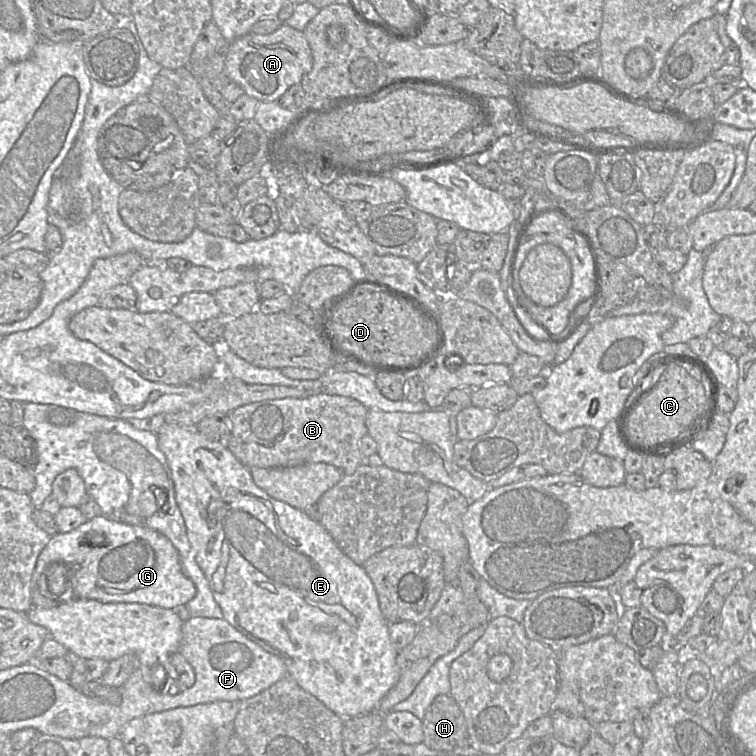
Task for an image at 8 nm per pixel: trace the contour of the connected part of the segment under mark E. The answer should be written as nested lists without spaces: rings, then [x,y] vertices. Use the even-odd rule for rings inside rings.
[[[163,423],[154,433],[157,435],[159,449],[165,455],[172,473],[176,502],[184,518],[196,562],[209,581],[213,597],[220,606],[224,619],[265,651],[280,657],[286,666],[288,676],[336,715],[345,719],[375,712],[380,701],[399,680],[400,670],[396,662],[399,651],[391,641],[390,624],[383,617],[376,589],[364,567],[350,559],[327,530],[319,522],[308,517],[304,510],[276,500],[259,488],[254,483],[250,470],[227,448],[208,440],[193,428]]]

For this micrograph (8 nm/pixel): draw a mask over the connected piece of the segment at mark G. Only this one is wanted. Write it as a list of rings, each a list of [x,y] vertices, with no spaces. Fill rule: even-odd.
[[[102,515],[87,520],[70,532],[51,536],[37,559],[32,576],[32,605],[43,609],[73,597],[178,609],[195,595],[196,587],[184,574],[179,553],[165,535],[151,528],[112,521]],[[45,569],[49,572],[47,580],[55,580],[55,586],[62,589],[58,599],[46,597],[45,583],[40,587],[37,583]]]

